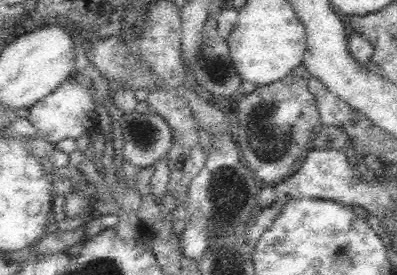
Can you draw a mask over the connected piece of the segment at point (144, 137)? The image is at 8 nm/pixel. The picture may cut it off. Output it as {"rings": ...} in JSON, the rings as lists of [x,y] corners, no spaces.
{"rings":[[[130,111],[122,115],[122,135],[124,135],[124,161],[148,169],[156,167],[160,159],[168,157],[172,145],[174,145],[174,135],[172,127],[166,123],[166,119],[154,111]]]}

